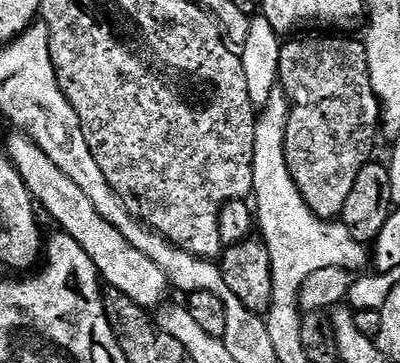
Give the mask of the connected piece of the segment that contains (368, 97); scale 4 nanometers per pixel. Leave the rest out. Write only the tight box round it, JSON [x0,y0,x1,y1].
[278,35,380,219]

